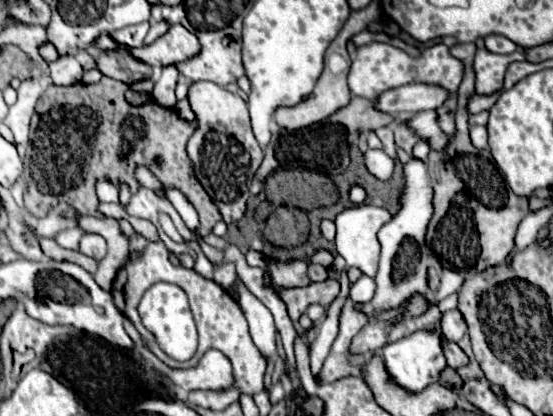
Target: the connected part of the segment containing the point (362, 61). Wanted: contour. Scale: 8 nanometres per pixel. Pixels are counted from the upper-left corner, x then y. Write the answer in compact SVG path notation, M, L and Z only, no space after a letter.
M373 42L373 44L361 46L357 50L355 60L351 64L351 72L349 72L349 88L355 96L375 100L385 90L391 90L397 84L401 86L401 84L411 84L411 82L445 84L445 88L449 88L449 92L457 92L461 78L463 78L463 64L449 54L445 44L435 44L427 50L423 50L419 58L411 58L409 54L405 54L403 50L399 50L391 44Z

